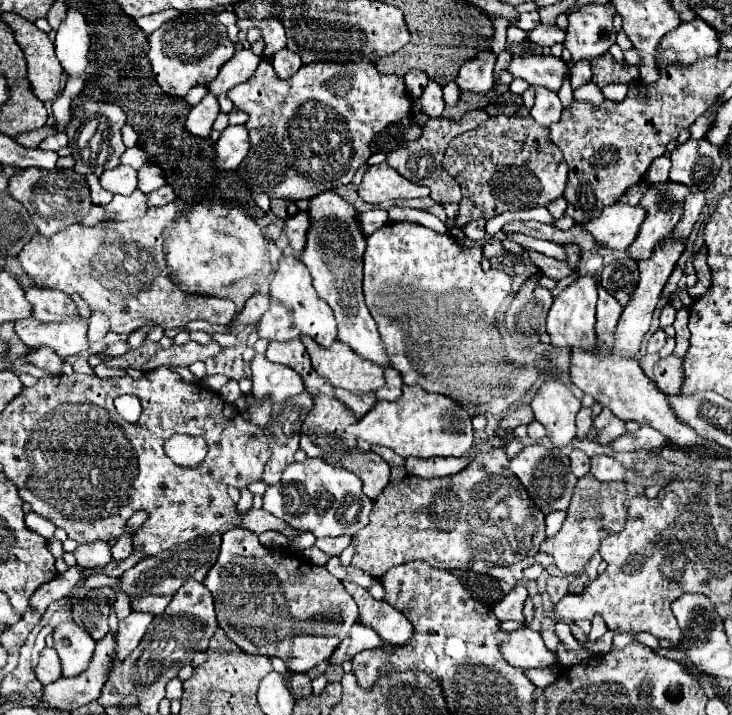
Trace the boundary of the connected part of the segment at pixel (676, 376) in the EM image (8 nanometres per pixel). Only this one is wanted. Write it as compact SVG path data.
M669 355L665 359L659 359L655 365L655 383L661 391L673 393L681 389L685 375L683 375L683 359L677 355Z

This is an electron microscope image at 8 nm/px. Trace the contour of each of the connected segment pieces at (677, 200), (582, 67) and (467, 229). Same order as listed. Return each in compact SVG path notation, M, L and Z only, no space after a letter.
M669 181L651 185L647 189L647 193L641 197L639 205L647 207L649 215L643 221L643 227L641 227L635 243L631 243L631 247L627 249L629 257L633 257L635 261L647 259L647 255L651 255L651 251L655 249L657 239L667 237L675 229L675 225L681 219L683 199L687 193L689 193L689 189L685 189L683 185L669 183Z
M581 59L571 63L571 87L573 91L591 81L591 61Z
M484 219L473 220L469 224L465 225L462 230L466 237L472 241L481 240L485 237L486 221Z

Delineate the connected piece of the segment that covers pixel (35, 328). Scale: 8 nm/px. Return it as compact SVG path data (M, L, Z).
M35 317L15 321L15 333L19 339L31 347L51 347L59 357L77 355L79 351L89 349L87 341L87 319L69 319L63 323L43 323Z

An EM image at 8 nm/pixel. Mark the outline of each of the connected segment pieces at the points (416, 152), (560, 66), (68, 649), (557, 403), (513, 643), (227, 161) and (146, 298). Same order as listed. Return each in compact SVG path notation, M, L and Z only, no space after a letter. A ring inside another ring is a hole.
M475 109L471 113L467 113L459 123L453 123L449 119L429 119L425 125L423 125L423 133L419 139L415 141L409 141L405 143L403 147L397 147L395 151L387 153L387 163L397 171L401 173L405 179L409 179L411 183L419 183L419 185L425 185L431 189L429 197L441 205L445 203L459 203L461 201L461 193L459 193L459 185L441 169L441 161L443 161L443 153L449 145L449 141L453 137L457 137L459 133L465 133L469 129L475 129L479 127L483 121L487 121L487 113L481 111L481 109Z
M523 55L523 57L513 57L509 73L513 77L525 79L529 85L545 87L557 93L563 85L563 79L569 75L569 67L563 59L557 59L553 55L545 57Z
M73 621L61 623L55 633L55 649L61 659L61 669L63 677L75 677L83 673L93 657L95 651L95 641Z
M549 379L531 403L535 419L545 427L555 447L567 447L575 437L575 415L581 401L559 379Z
M521 627L511 633L509 641L501 647L507 663L523 669L531 667L553 667L555 655L545 647L541 635L529 627Z
M235 125L227 127L219 141L215 143L215 165L219 169L237 169L241 159L249 153L251 143L249 143L249 131L245 125Z
M169 203L163 207L149 207L141 219L101 221L95 227L71 225L51 239L35 233L17 259L37 285L61 289L67 295L79 293L89 303L91 311L105 311L113 333L129 335L143 327L145 321L153 321L163 329L175 329L193 319L229 325L237 313L233 301L187 295L171 283L167 273L163 273L161 233L175 217L179 217L179 209L175 203Z

